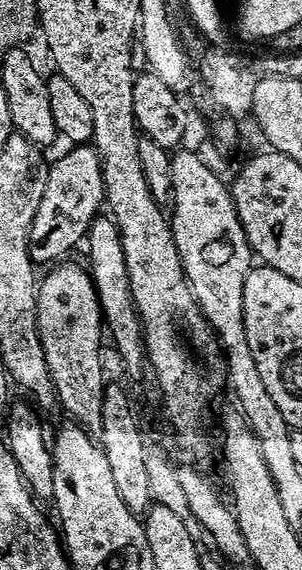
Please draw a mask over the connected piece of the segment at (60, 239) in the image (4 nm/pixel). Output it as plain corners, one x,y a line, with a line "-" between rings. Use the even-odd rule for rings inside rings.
78,144
63,158
49,163
44,184
44,196
40,196
40,208
32,216
30,235
26,251
35,264
57,263
65,259
66,253
87,237
92,221
99,217
104,206
104,184
102,183
102,159
90,144

